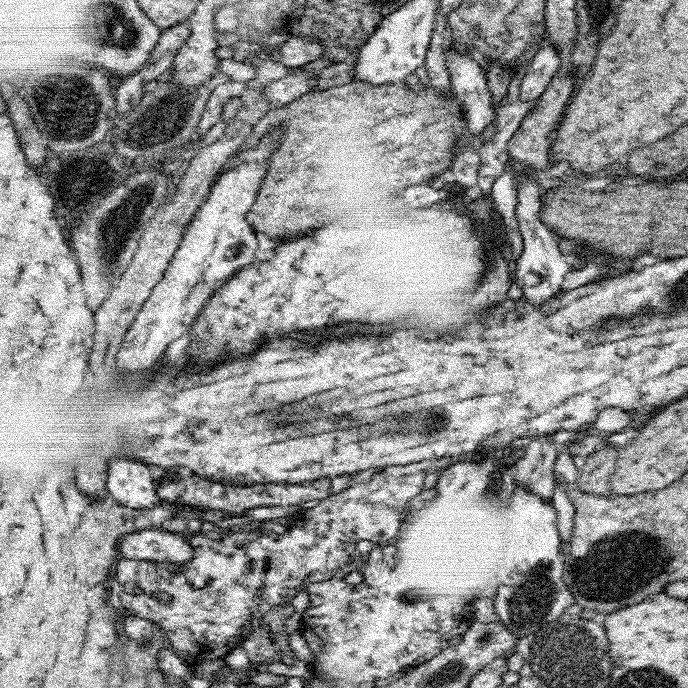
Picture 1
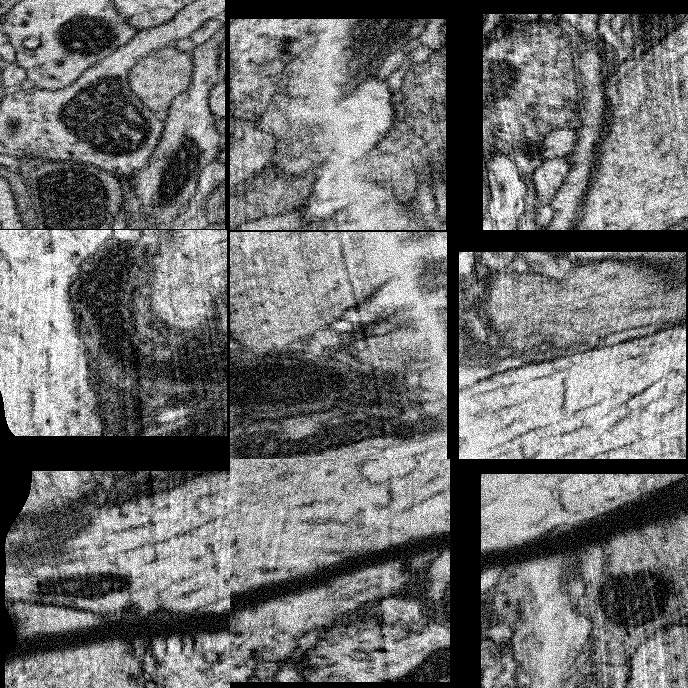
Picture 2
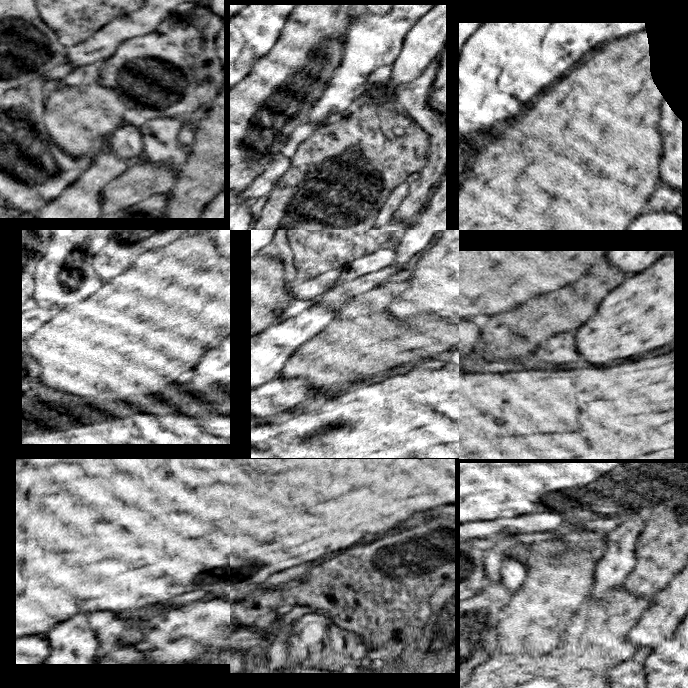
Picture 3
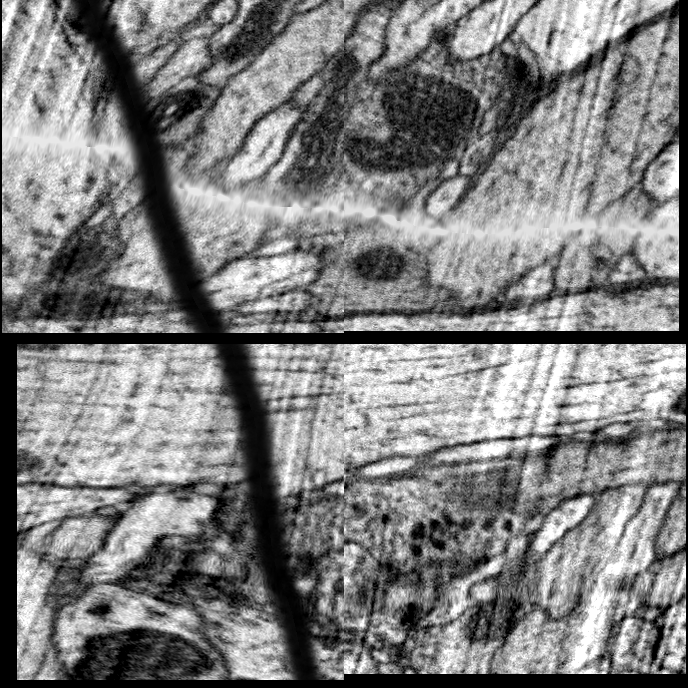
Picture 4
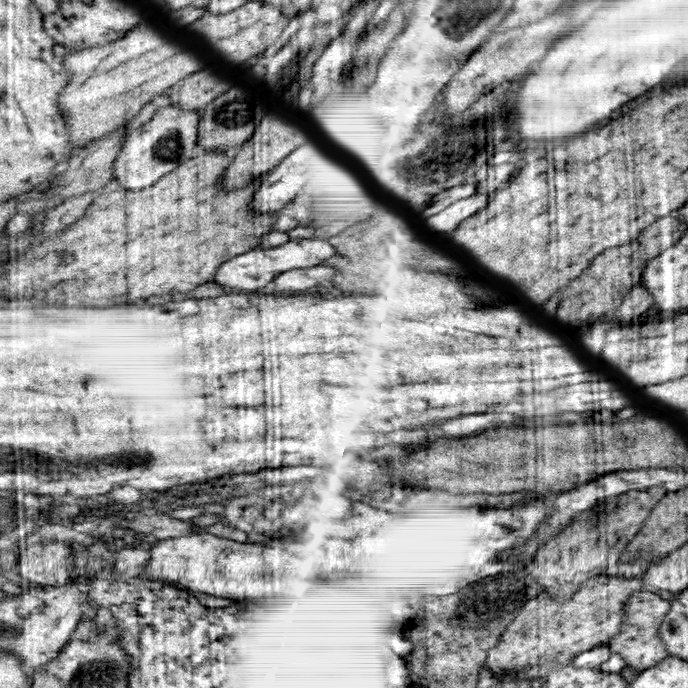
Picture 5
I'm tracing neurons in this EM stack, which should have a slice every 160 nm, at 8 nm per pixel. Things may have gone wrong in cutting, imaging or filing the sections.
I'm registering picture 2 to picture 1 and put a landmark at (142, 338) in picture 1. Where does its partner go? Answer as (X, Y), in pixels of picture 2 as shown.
(158, 426)

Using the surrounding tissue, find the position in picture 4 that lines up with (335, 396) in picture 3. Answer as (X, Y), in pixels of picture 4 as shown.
(373, 317)

